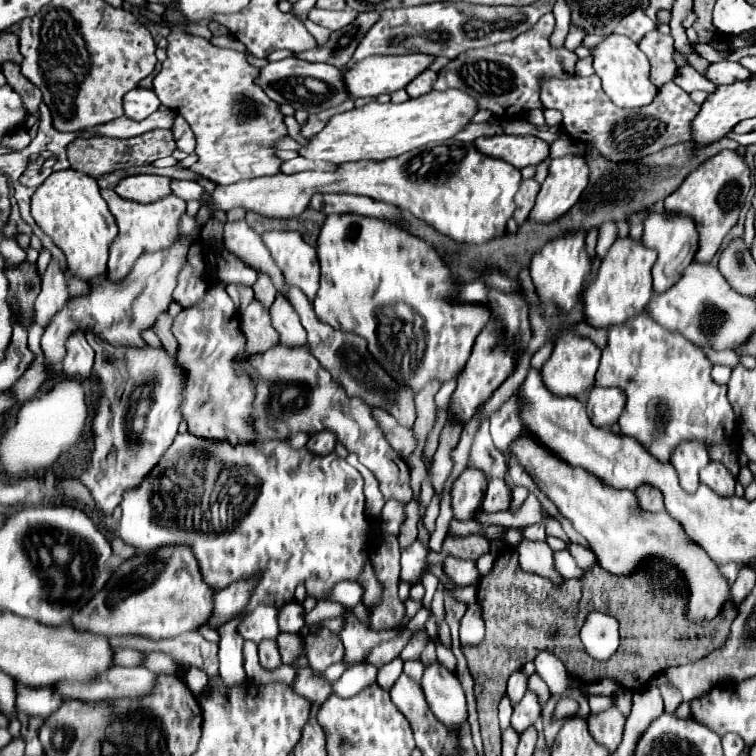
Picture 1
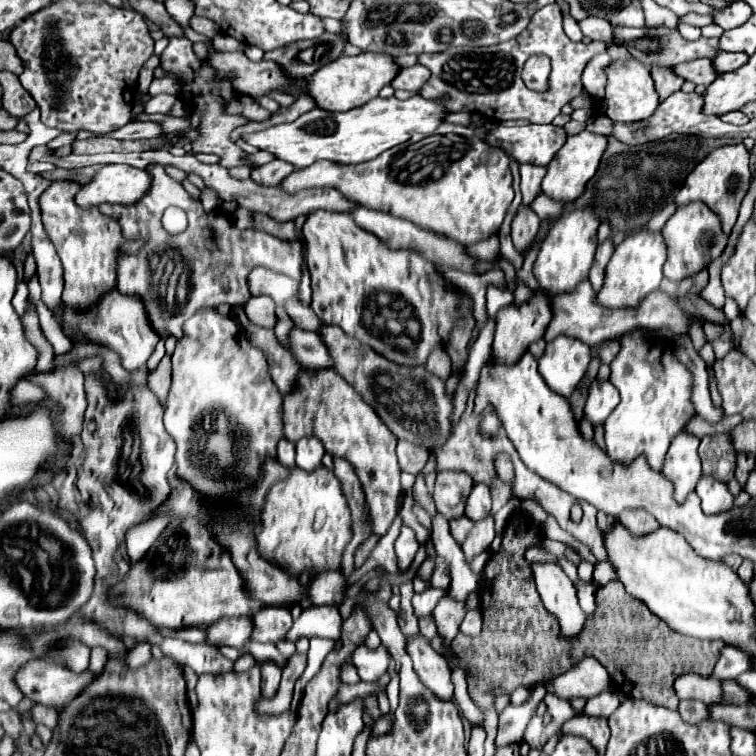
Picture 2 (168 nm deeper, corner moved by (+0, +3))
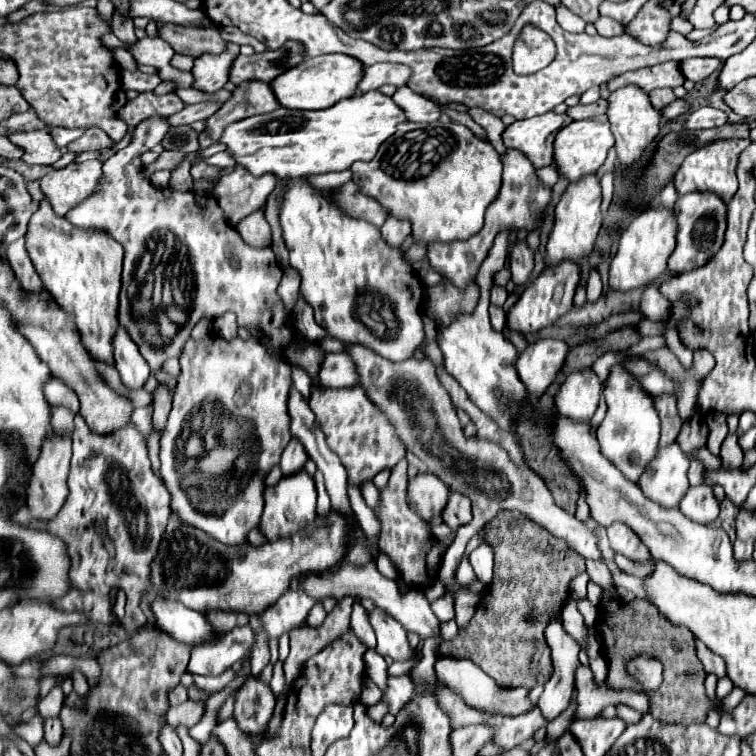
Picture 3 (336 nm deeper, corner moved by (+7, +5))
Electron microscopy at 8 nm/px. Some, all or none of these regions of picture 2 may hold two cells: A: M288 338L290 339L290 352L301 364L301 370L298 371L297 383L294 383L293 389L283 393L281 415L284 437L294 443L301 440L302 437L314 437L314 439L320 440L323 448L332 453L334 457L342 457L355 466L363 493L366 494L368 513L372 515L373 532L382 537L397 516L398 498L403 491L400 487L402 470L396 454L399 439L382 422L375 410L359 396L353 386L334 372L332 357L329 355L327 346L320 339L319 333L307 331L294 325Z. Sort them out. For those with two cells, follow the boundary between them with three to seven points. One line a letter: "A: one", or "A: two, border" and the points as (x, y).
A: two, border (301, 367), (317, 368), (332, 369)

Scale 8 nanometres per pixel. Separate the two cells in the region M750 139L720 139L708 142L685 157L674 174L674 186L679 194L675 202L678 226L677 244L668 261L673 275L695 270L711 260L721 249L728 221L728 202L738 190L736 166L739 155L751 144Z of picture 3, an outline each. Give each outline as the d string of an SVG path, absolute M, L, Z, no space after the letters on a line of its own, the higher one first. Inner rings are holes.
M720 139L699 147L698 150L685 157L681 167L674 174L676 192L680 196L684 196L684 194L690 194L690 192L707 191L707 193L717 194L721 197L721 200L728 203L733 198L735 191L738 190L736 166L739 155L751 142L750 139Z
M695 191L679 195L674 206L678 234L675 251L668 261L668 270L677 275L705 265L721 249L727 228L728 203L717 194Z

